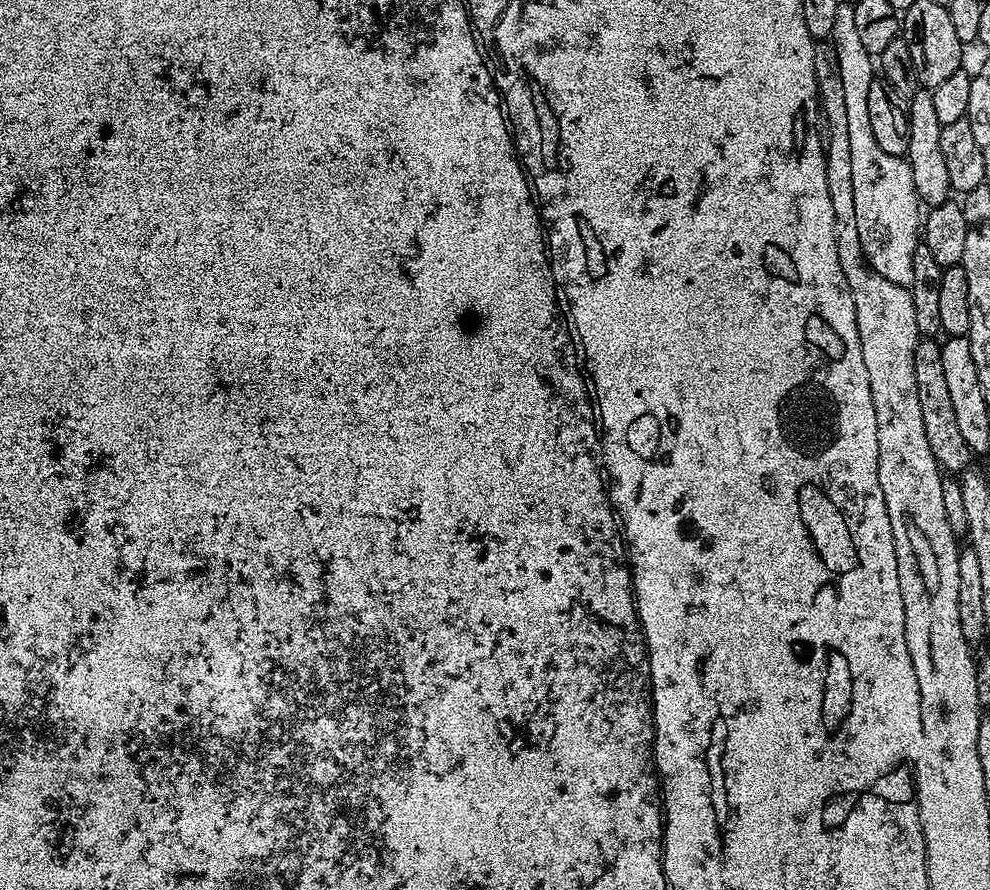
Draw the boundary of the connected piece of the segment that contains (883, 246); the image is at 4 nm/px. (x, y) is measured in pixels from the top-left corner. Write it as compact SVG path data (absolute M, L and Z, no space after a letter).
M841 2L838 14L834 14L834 30L830 43L836 50L838 58L838 74L842 74L842 87L846 97L846 127L850 137L850 178L854 186L854 214L852 220L856 224L856 240L868 259L868 264L880 275L883 282L894 282L905 290L911 289L914 278L914 250L922 240L922 205L914 190L914 174L910 170L907 159L903 156L886 154L878 141L874 139L874 130L870 126L870 110L866 97L870 95L870 86L874 79L874 58L862 46L858 29L854 22L852 4Z

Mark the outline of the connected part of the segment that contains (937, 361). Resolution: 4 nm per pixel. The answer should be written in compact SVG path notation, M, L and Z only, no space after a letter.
M924 338L914 350L914 378L918 382L918 402L922 406L922 427L926 429L926 442L930 442L930 454L934 454L941 469L960 474L974 460L974 454L962 442L954 405L950 402L950 390L946 386L946 370L942 370L942 350L935 339Z

